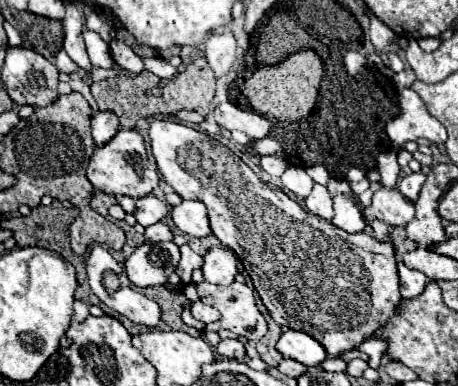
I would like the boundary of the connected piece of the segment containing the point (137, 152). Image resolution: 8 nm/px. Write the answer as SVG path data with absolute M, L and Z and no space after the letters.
M120 128L110 142L106 142L104 146L98 146L94 150L86 176L92 182L92 186L102 190L104 194L108 194L108 196L130 196L134 200L150 196L152 190L160 182L156 170L150 168L144 138L136 130L124 130L124 128Z

